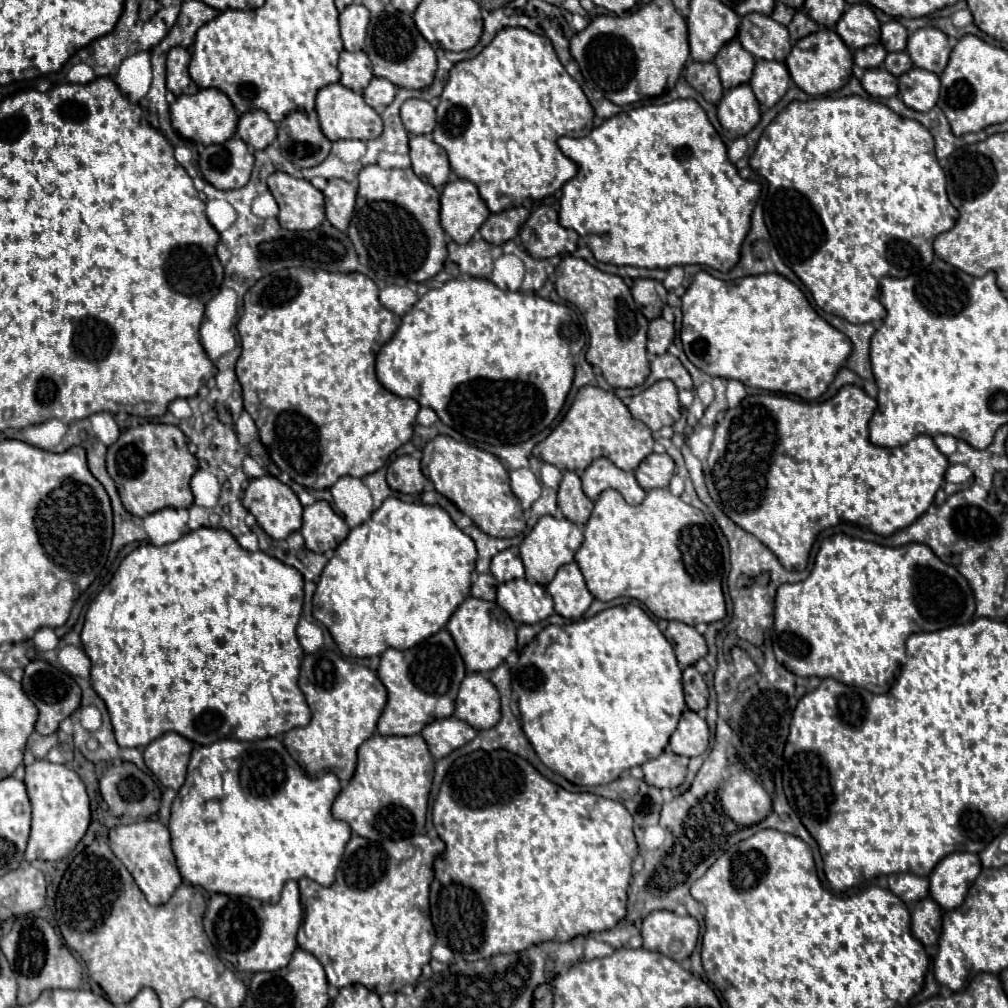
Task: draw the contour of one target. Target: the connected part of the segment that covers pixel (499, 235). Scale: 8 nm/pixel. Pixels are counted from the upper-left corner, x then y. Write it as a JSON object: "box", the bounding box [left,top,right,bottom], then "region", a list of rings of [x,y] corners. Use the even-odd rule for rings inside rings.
{"box":[479,207,529,245],"region":[[[513,207],[495,215],[489,215],[487,221],[481,225],[479,233],[485,241],[499,245],[513,239],[519,233],[521,223],[527,219],[529,211],[525,207]]]}

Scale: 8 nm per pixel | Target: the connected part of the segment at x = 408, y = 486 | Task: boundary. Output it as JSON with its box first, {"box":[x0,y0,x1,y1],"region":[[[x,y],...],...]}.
{"box":[387,455,427,495],"region":[[[403,455],[403,457],[397,457],[389,465],[389,469],[387,469],[387,483],[389,483],[389,487],[393,491],[415,495],[415,493],[421,493],[425,489],[427,479],[421,473],[419,461],[409,457],[409,455]]]}

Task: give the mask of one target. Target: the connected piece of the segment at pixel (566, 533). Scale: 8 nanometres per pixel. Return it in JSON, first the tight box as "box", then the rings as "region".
{"box":[519,515,583,585],"region":[[[551,515],[541,517],[519,547],[523,565],[525,565],[525,579],[531,581],[532,584],[547,585],[555,577],[561,565],[573,561],[573,555],[577,547],[581,545],[581,541],[583,541],[581,529],[575,523],[571,523],[569,519],[555,519]]]}

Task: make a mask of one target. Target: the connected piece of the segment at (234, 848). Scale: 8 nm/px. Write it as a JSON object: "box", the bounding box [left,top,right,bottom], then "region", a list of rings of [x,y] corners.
{"box":[169,737,351,903],"region":[[[279,737],[261,741],[223,739],[211,745],[195,745],[187,781],[171,805],[169,819],[171,847],[181,877],[191,885],[203,887],[207,893],[247,895],[263,903],[277,903],[289,879],[309,877],[329,887],[351,837],[351,827],[331,815],[331,803],[339,791],[341,785],[333,773],[319,777],[305,775]]]}

